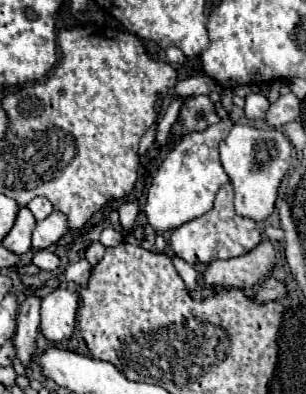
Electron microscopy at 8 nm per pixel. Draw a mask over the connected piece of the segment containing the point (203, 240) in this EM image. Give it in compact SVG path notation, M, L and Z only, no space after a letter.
M225 183L215 199L215 207L207 213L201 215L199 219L193 219L177 229L171 231L169 245L171 251L187 261L189 265L207 265L213 259L231 259L239 257L247 251L251 251L257 243L261 241L261 227L253 219L243 219L233 207L233 187L231 183Z

